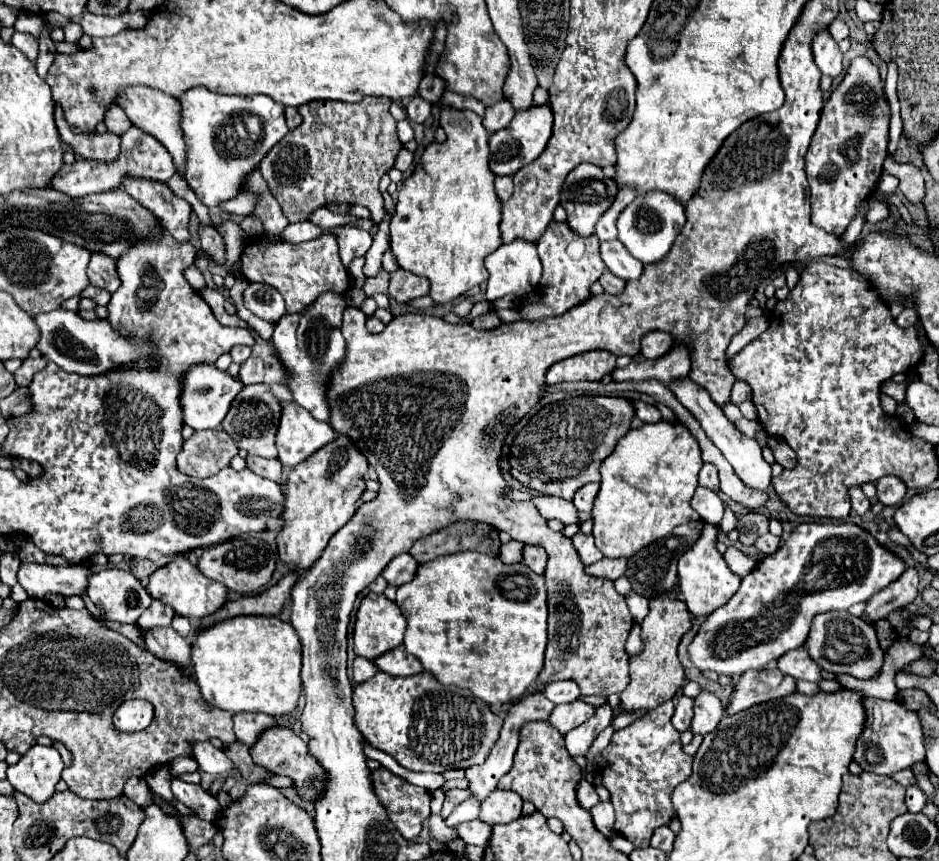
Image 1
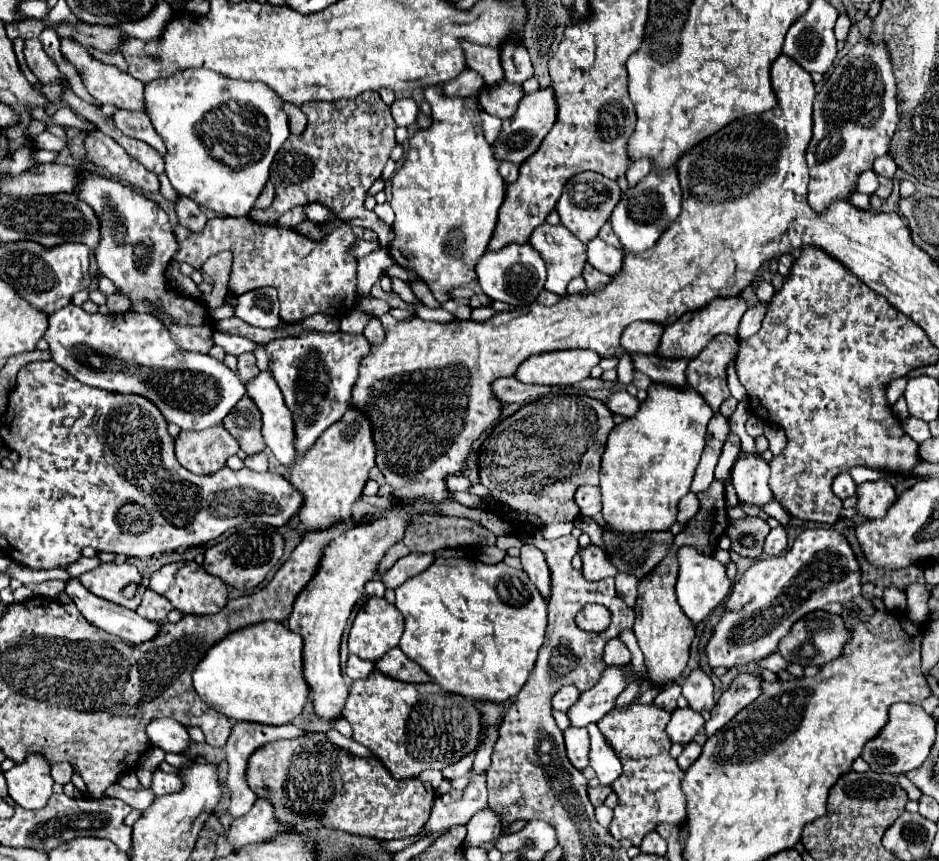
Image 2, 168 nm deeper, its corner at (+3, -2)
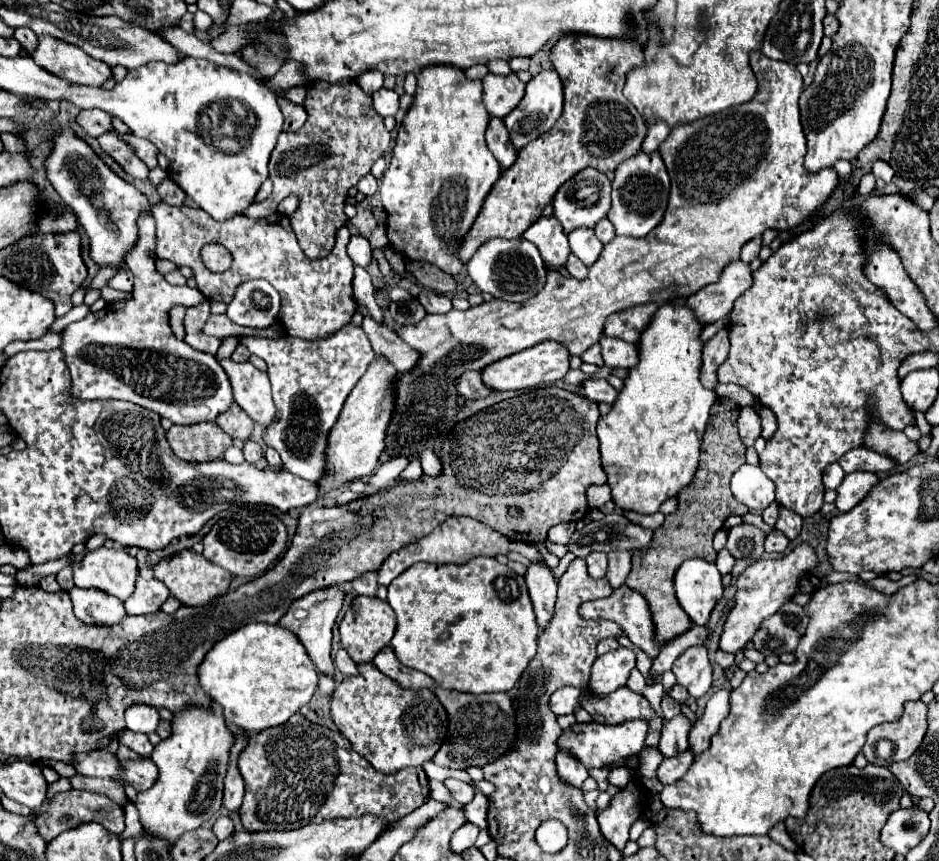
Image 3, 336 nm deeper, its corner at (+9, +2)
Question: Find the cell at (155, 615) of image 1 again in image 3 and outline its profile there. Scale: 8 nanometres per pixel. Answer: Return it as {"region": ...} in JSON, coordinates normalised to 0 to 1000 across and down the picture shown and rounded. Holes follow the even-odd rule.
{"region":[[[148,669],[142,690],[131,702],[133,702],[133,711],[135,713],[148,715],[148,713],[167,711],[178,695],[180,695],[180,683],[174,676],[169,676],[167,671],[152,674]]]}

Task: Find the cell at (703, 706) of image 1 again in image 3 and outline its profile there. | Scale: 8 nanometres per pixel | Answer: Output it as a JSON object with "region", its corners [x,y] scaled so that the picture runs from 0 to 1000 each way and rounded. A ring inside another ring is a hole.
{"region":[[[736,750],[725,757],[717,771],[721,794],[729,797],[738,811],[747,811],[755,804],[759,792],[759,776],[751,750]]]}

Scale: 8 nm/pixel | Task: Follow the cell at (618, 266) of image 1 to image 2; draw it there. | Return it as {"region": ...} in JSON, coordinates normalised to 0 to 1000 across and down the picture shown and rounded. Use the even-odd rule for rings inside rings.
{"region":[[[632,276],[625,283],[625,300],[632,311],[636,311],[642,318],[655,321],[663,311],[663,290],[644,283],[640,276]]]}

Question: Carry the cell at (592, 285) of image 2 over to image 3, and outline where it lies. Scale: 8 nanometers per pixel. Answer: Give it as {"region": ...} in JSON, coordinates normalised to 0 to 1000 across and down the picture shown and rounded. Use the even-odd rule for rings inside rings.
{"region":[[[606,295],[602,311],[604,311],[604,316],[606,316],[610,323],[621,325],[621,323],[625,321],[625,309],[623,309],[619,302],[614,302],[614,297],[610,297],[610,295]]]}

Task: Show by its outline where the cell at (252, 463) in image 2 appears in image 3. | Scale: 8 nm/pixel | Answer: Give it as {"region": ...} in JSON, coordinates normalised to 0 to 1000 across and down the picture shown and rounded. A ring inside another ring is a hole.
{"region":[[[263,511],[261,513],[261,520],[259,520],[259,527],[261,527],[261,534],[267,537],[267,539],[274,539],[278,532],[280,532],[280,520],[269,513],[269,511]]]}

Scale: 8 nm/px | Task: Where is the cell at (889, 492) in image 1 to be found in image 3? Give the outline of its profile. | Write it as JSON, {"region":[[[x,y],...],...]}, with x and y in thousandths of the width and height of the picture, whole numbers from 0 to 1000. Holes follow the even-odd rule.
{"region":[[[906,548],[906,551],[902,551],[889,569],[891,571],[891,578],[889,578],[891,592],[902,595],[908,588],[913,588],[934,560],[936,560],[936,553],[930,548]]]}

